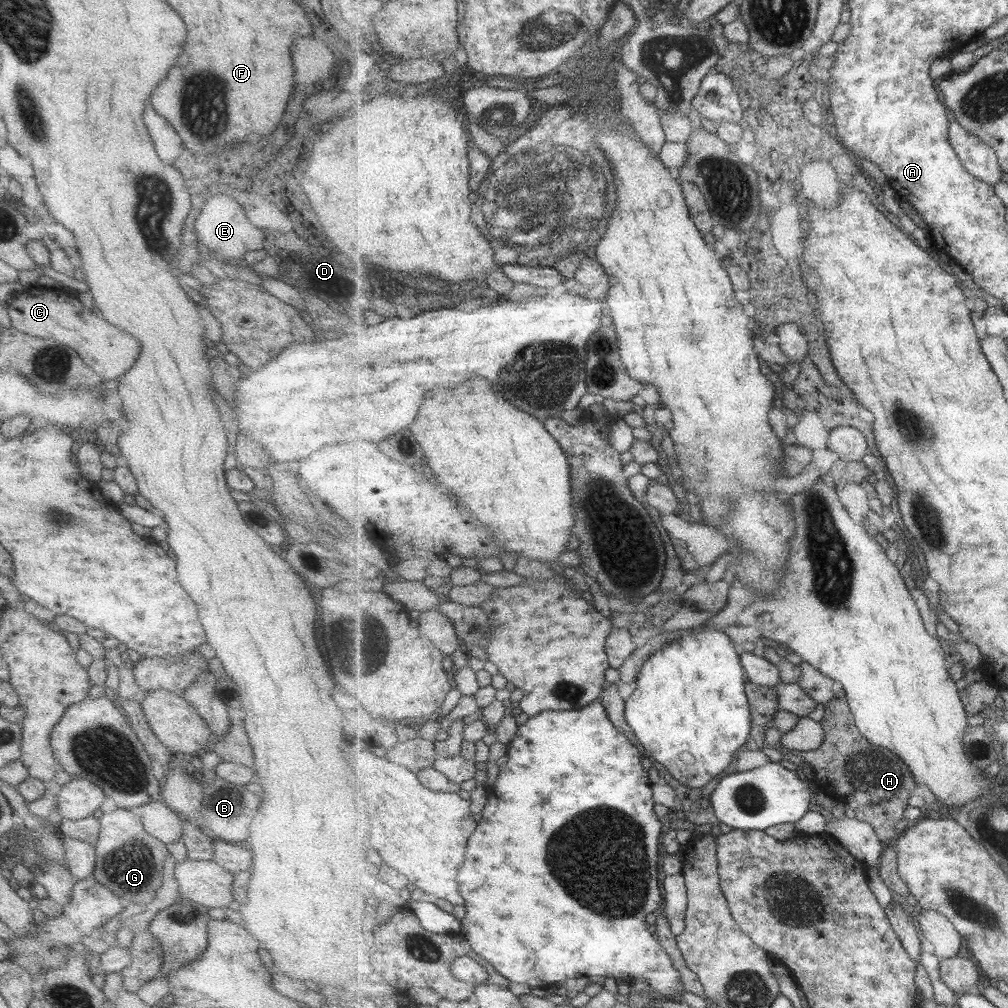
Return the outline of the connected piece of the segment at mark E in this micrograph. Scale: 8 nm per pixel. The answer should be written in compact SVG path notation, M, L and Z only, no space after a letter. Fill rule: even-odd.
M213 196L202 204L201 214L193 216L196 240L210 252L225 260L241 261L243 254L250 250L263 250L267 232L257 229L247 221L241 206L227 196Z

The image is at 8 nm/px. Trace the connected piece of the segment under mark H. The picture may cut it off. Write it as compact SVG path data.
M833 699L825 706L824 718L821 724L826 732L826 739L817 750L807 752L788 749L782 738L786 732L777 727L767 730L766 744L774 747L782 754L801 756L814 771L814 783L817 788L825 788L829 792L829 785L833 792L841 798L846 798L846 803L856 812L856 818L868 822L875 827L881 842L886 846L893 845L901 837L902 832L898 824L909 808L909 798L917 788L917 781L910 771L908 764L891 750L871 744L856 725L856 718L850 709L849 700Z

